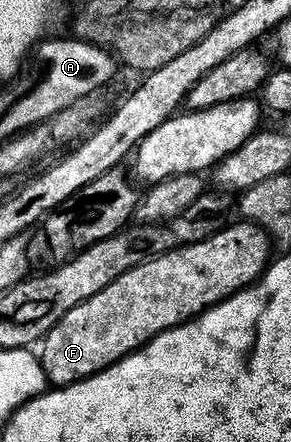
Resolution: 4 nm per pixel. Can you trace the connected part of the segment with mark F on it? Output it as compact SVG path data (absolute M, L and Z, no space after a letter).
M240 220L234 226L222 225L207 238L200 238L198 242L186 242L174 245L172 248L154 253L154 258L138 261L127 272L123 272L115 280L107 284L95 296L75 304L71 312L64 314L54 326L45 333L39 343L39 361L46 379L54 387L67 386L70 382L80 382L82 378L89 378L106 370L114 362L118 362L125 355L140 350L145 343L151 341L157 334L169 330L180 322L188 322L196 318L210 306L215 306L229 298L238 290L253 285L265 272L271 261L269 246L271 239L256 222Z

